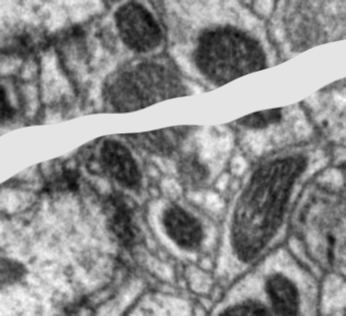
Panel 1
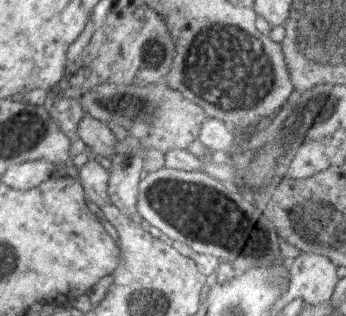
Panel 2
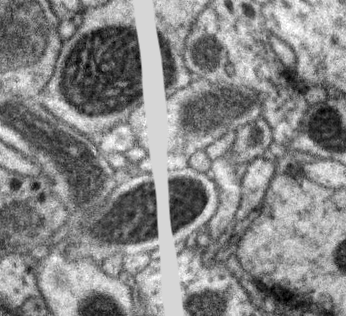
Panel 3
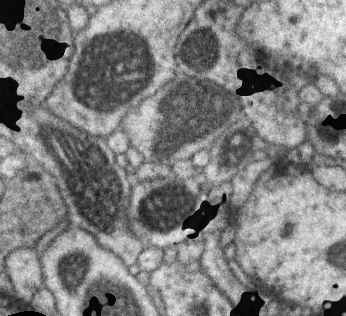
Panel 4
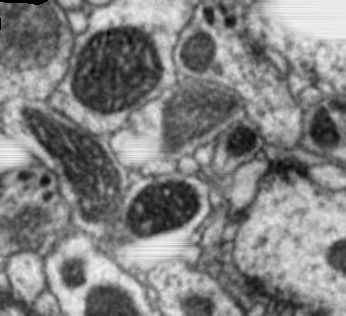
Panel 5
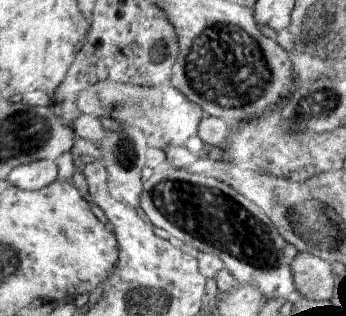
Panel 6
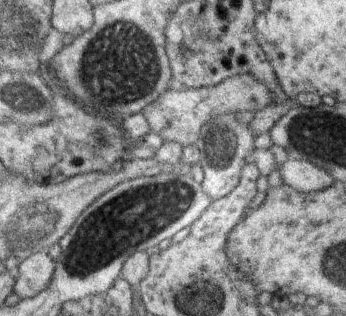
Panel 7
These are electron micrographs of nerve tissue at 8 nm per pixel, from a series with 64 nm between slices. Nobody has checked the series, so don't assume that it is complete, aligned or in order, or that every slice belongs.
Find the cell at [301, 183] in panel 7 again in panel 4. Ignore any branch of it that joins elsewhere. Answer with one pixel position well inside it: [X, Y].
[335, 178]

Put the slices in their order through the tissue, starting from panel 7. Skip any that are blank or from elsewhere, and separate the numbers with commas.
7, 6, 2, 3, 5, 4, 1

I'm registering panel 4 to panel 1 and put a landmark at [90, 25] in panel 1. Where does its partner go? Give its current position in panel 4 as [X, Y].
[246, 50]

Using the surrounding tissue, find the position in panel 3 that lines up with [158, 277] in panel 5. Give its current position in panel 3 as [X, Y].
[150, 278]

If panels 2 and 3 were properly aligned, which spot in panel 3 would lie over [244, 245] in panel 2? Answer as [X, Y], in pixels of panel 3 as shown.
[91, 246]

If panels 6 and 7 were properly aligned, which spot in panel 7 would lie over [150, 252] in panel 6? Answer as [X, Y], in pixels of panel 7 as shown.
[195, 252]

